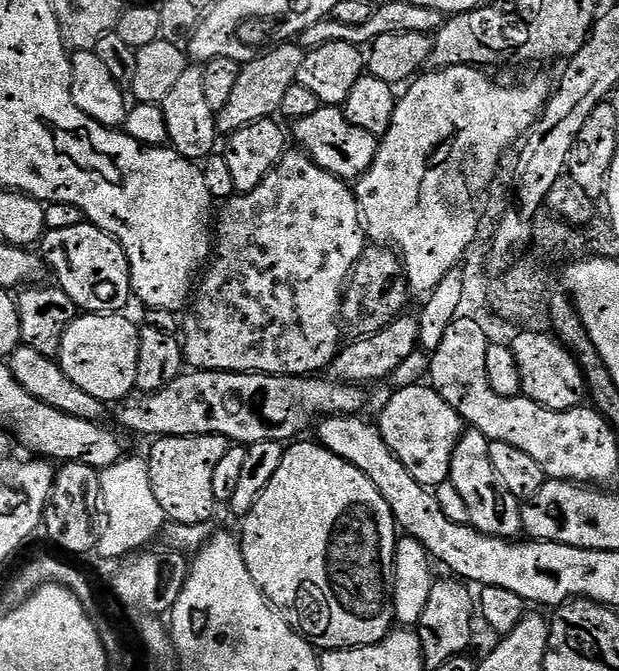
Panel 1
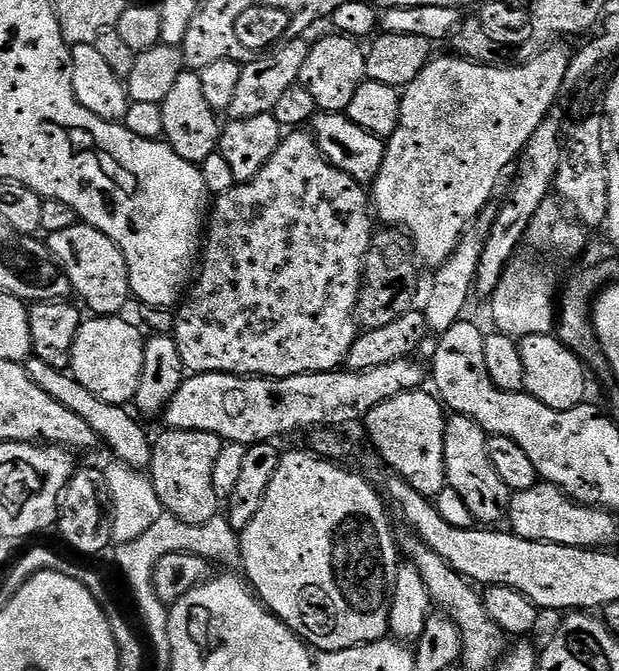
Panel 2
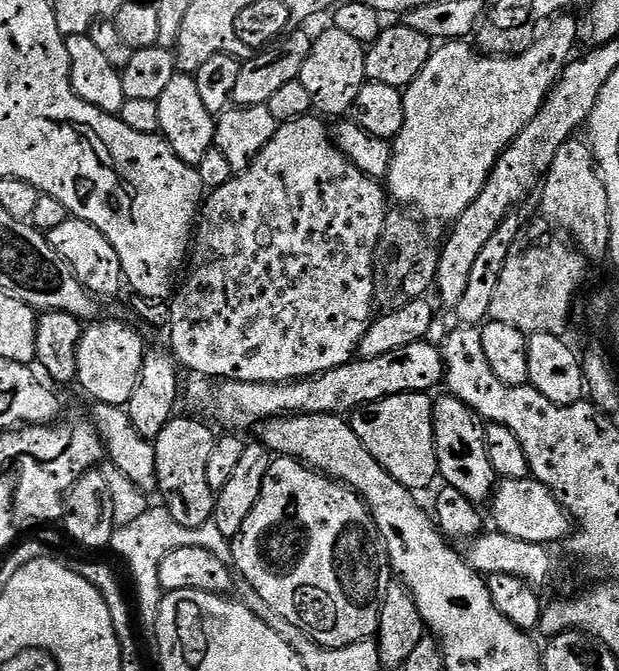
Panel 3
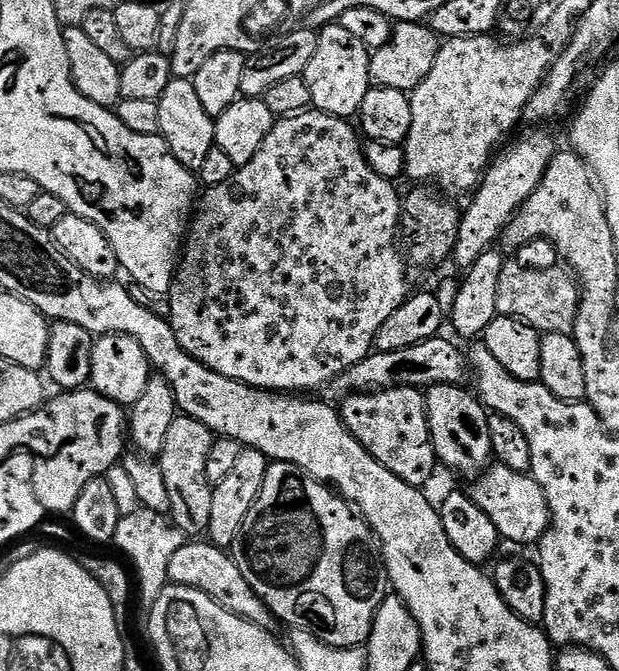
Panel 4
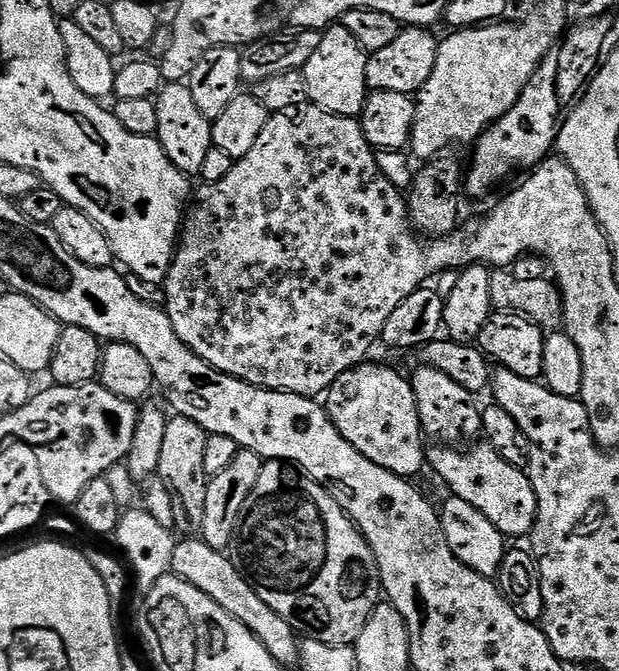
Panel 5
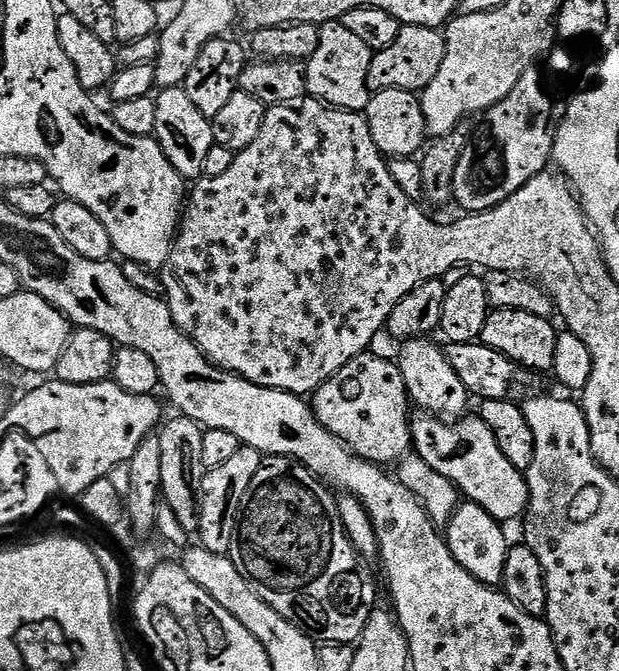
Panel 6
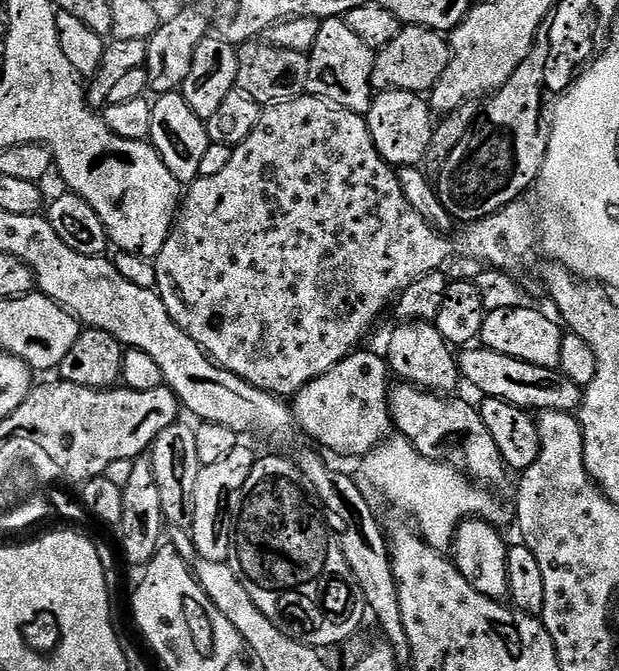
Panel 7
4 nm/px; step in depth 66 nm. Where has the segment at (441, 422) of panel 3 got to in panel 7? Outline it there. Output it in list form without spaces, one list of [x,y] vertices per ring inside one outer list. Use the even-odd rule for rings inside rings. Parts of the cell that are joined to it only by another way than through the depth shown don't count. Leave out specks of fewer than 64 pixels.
[[[409,320],[395,325],[392,337],[388,340],[386,359],[393,377],[399,378],[405,384],[413,384],[425,392],[437,394],[452,394],[456,383],[461,383],[460,366],[453,345],[438,334],[435,323],[427,320]]]

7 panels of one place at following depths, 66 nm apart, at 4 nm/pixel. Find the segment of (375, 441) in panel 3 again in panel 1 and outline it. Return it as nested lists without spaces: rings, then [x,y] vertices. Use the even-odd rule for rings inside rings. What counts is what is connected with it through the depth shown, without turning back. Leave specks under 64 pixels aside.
[[[427,383],[398,389],[385,402],[378,427],[386,446],[390,446],[402,466],[406,466],[422,486],[434,490],[440,484],[449,483],[450,458],[454,454],[454,446],[458,446],[466,431],[466,425],[454,406],[450,406],[450,402],[446,402],[446,398],[439,396]]]

